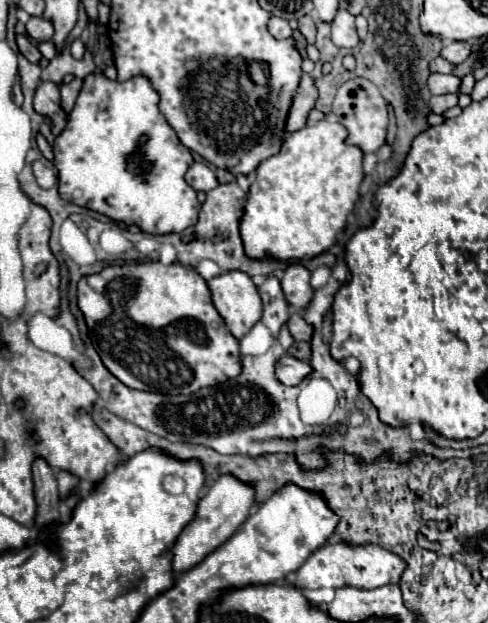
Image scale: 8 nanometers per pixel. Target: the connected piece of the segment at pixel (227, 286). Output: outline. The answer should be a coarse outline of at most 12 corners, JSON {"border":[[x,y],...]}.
{"border":[[248,274],[208,282],[214,308],[236,340],[261,319]]}

